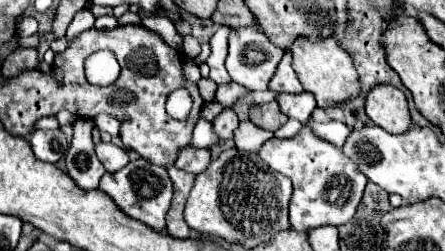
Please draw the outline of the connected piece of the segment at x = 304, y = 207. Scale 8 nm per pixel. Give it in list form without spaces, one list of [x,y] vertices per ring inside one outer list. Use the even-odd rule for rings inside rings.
[[[307,125],[291,139],[269,139],[263,143],[259,157],[277,173],[293,181],[293,197],[289,203],[289,221],[297,231],[311,231],[323,225],[343,225],[353,219],[367,185],[365,175],[349,161],[339,147],[315,137]]]

